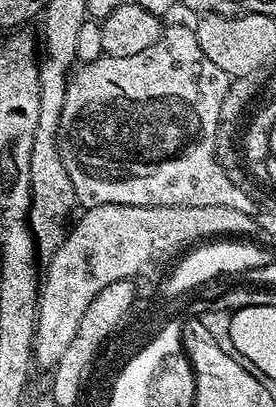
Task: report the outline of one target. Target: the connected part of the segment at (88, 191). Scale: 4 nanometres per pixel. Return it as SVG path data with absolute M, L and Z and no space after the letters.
M184 25L167 26L158 43L138 55L105 55L81 64L69 76L60 120L60 154L74 183L77 206L85 210L103 204L234 207L245 215L255 214L253 194L234 187L216 158L219 112L229 82L228 73L202 52L195 28Z

